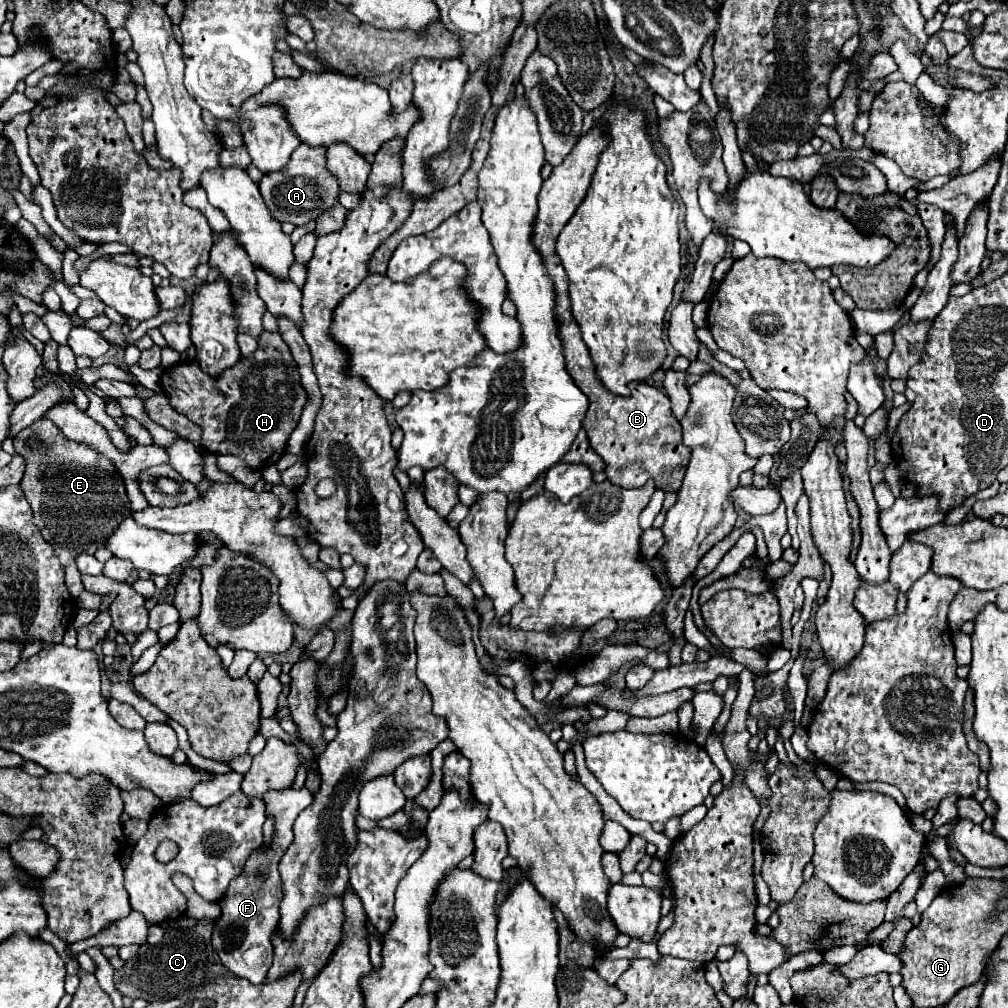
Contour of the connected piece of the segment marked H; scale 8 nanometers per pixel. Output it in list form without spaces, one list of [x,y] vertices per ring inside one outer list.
[[[268,331],[258,337],[258,349],[250,359],[238,359],[238,363],[222,371],[220,377],[206,375],[196,359],[180,361],[164,369],[160,387],[172,407],[202,429],[202,447],[206,451],[236,455],[256,471],[274,465],[282,457],[308,399],[300,385],[298,365],[282,341],[282,335]]]

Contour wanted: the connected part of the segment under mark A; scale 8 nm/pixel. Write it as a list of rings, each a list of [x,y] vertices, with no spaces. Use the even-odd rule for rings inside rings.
[[[298,145],[294,149],[294,155],[290,157],[290,163],[282,167],[282,171],[272,171],[270,175],[262,177],[262,181],[258,183],[260,193],[274,219],[280,219],[280,223],[290,221],[294,225],[306,225],[338,203],[340,185],[336,177],[328,173],[324,153],[326,151],[322,147]]]

